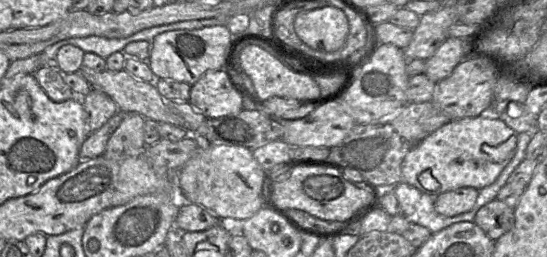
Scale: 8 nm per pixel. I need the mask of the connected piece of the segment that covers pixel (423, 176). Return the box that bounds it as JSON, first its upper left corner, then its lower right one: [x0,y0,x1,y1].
[401,117,518,196]

